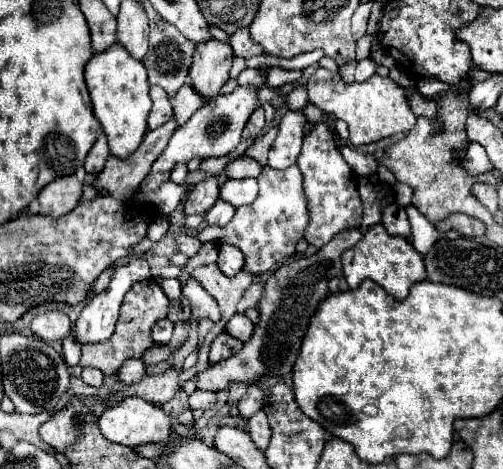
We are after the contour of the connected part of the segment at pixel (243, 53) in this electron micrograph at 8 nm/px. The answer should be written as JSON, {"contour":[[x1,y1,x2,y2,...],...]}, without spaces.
{"contour":[[240,29,240,31,232,33,230,35,230,47,234,49,234,55,244,57,244,59,250,59,254,55,264,53,264,47,260,47,260,43,256,45,256,41,252,41,248,29]]}

